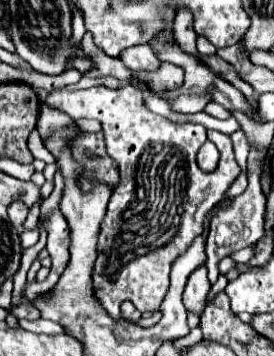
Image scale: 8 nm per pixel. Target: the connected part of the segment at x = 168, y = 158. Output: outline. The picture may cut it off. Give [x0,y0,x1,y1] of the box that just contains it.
[46,84,238,318]

